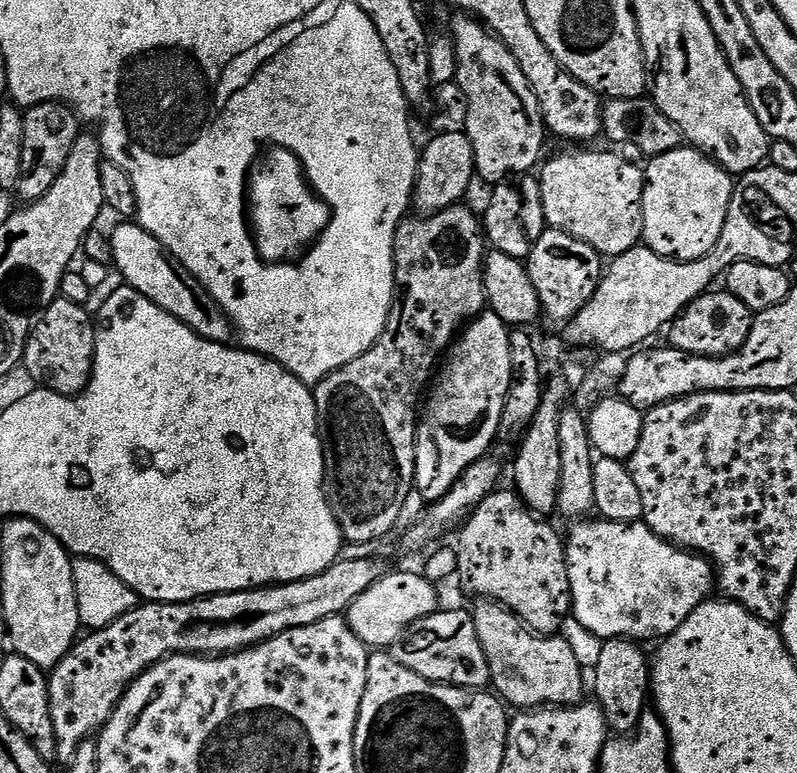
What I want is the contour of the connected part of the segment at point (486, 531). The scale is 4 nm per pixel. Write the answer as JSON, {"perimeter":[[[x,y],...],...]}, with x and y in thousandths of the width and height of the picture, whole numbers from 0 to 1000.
{"perimeter":[[[624,634],[592,658],[581,674],[577,688],[577,709],[571,710],[575,722],[575,750],[597,774],[621,776],[639,787],[655,806],[679,823],[695,823],[704,816],[718,790],[718,765],[713,746],[713,717],[709,700],[688,679],[686,671],[657,656],[657,648],[646,635]]]}

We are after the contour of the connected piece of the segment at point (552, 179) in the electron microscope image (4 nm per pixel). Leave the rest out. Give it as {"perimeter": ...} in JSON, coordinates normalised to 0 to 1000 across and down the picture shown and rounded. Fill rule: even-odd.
{"perimeter":[[[708,197],[685,212],[676,219],[675,232],[686,294],[745,318],[758,334],[785,329],[785,323],[804,314],[808,304],[804,213],[792,212],[768,197]]]}

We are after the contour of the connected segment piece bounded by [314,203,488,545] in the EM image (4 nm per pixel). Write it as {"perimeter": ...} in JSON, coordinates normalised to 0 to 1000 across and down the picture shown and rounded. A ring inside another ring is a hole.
{"perimeter":[[[581,263],[571,264],[543,279],[528,278],[522,282],[527,285],[512,282],[503,288],[494,308],[497,382],[474,442],[469,442],[459,458],[419,479],[404,495],[395,498],[412,652],[438,705],[482,699],[486,688],[497,683],[499,665],[504,665],[504,655],[522,625],[527,506],[538,501],[555,462],[566,451],[578,426],[604,408],[612,392],[607,369],[607,292],[598,276],[596,279],[582,268]]]}

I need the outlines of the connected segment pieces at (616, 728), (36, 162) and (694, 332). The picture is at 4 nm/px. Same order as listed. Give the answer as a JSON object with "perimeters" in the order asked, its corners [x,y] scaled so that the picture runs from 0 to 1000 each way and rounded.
{"perimeters":[[[[759,828],[748,849],[748,876],[740,885],[748,889],[747,909],[758,920],[758,931],[773,950],[792,948],[801,939],[816,906],[816,854],[797,828]]],[[[65,131],[46,135],[31,146],[33,184],[28,194],[28,230],[19,243],[19,252],[26,254],[26,260],[39,261],[53,256],[68,235],[73,235],[73,225],[83,215],[83,204],[93,194],[93,184],[103,173],[103,157],[99,149],[82,133]]],[[[890,375],[881,379],[871,391],[843,415],[837,426],[837,444],[842,449],[872,461],[915,461],[932,448],[941,437],[946,406],[932,391],[926,391],[921,380],[911,375]]]]}

